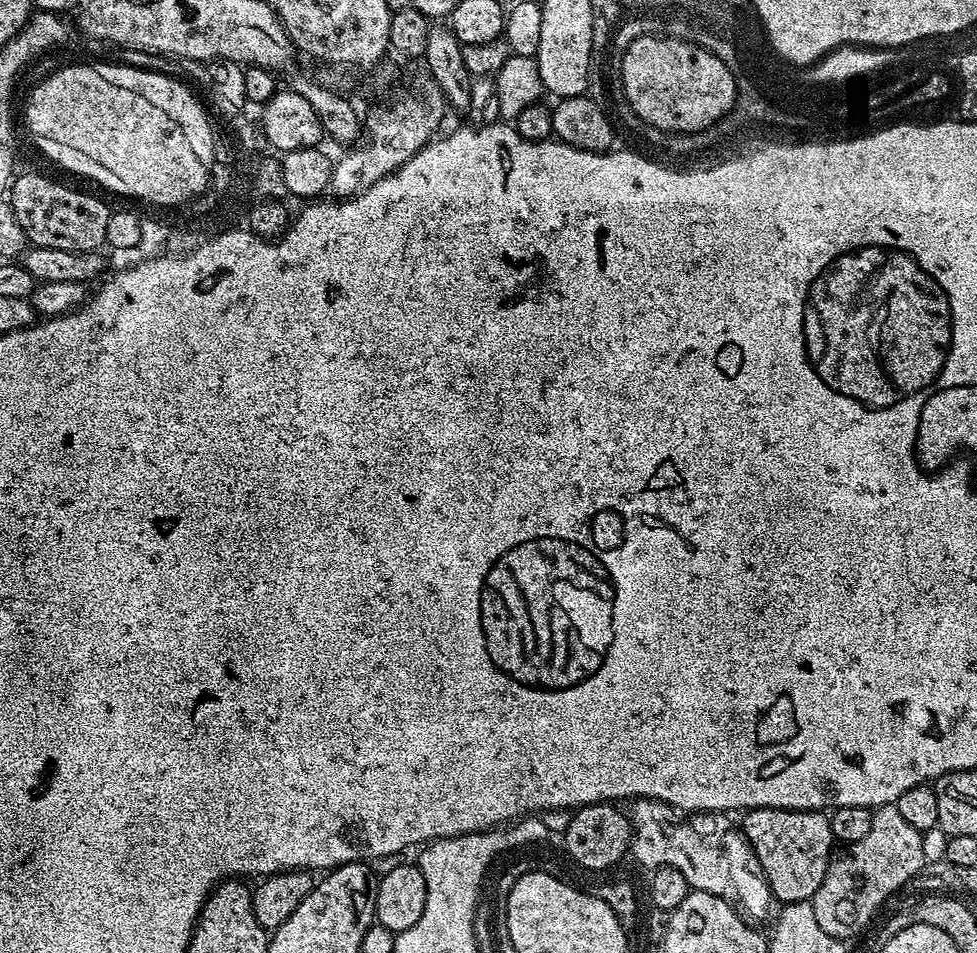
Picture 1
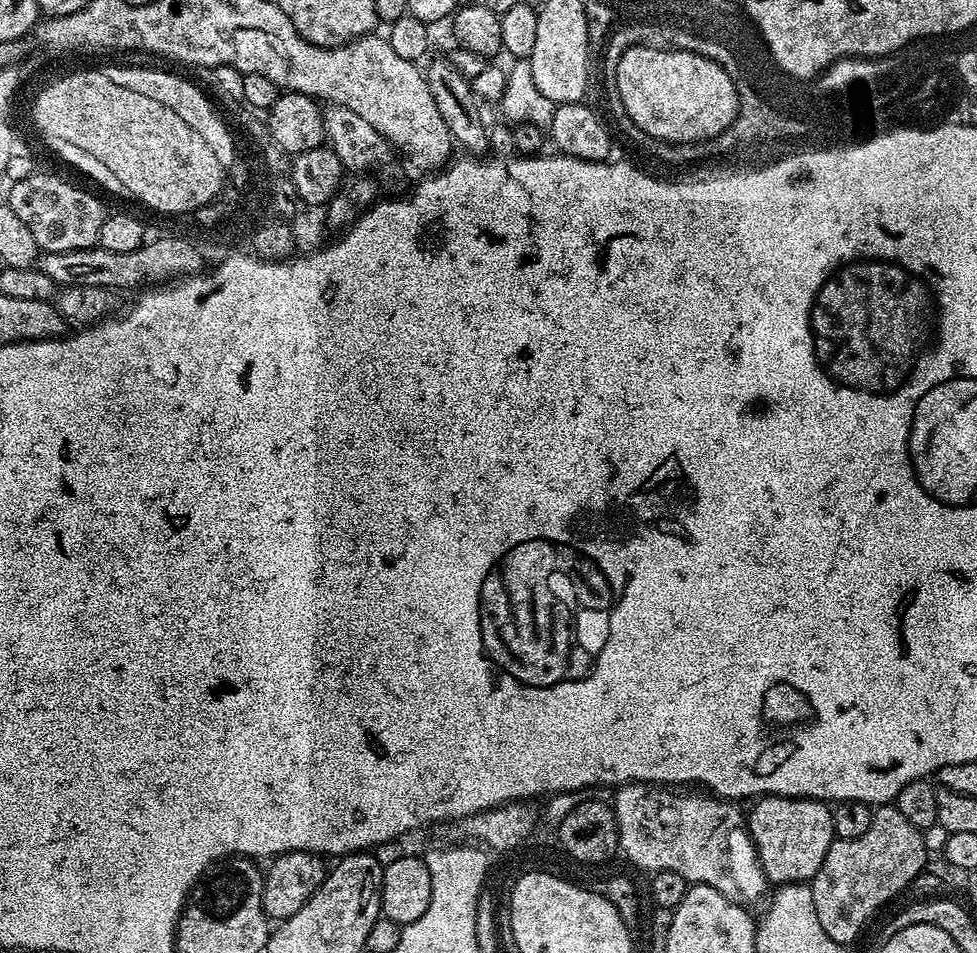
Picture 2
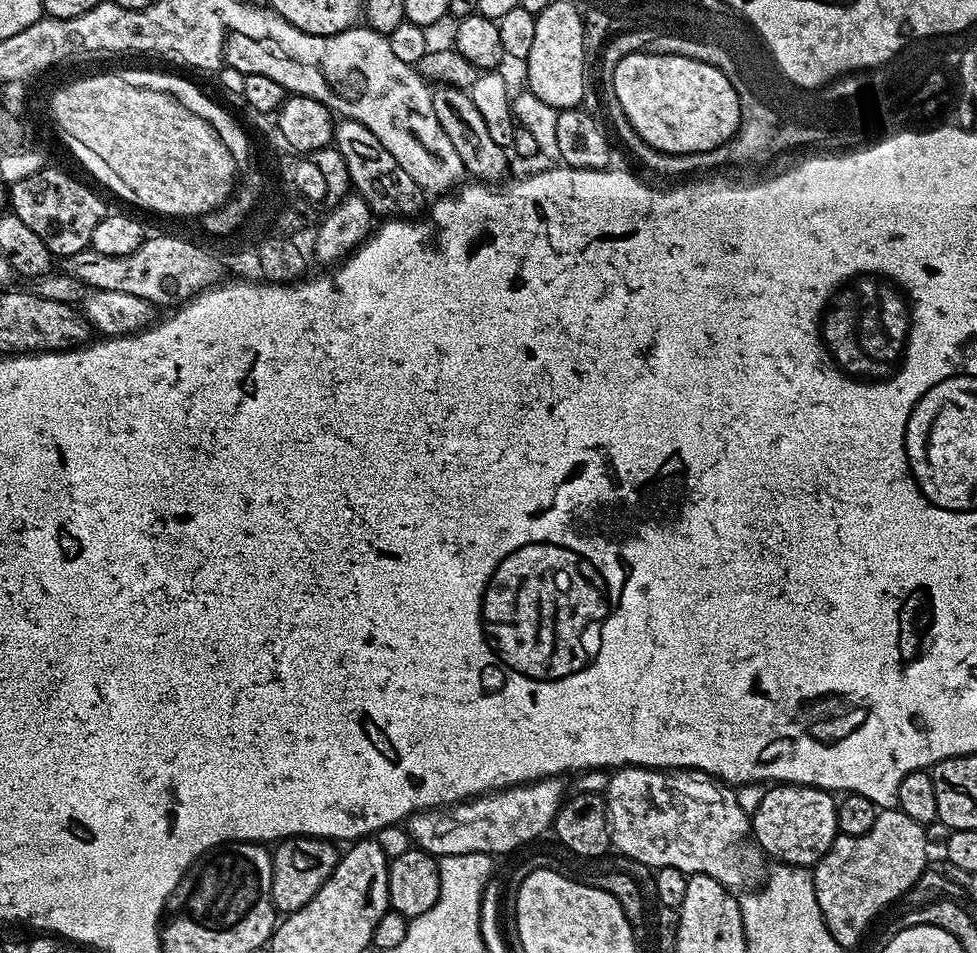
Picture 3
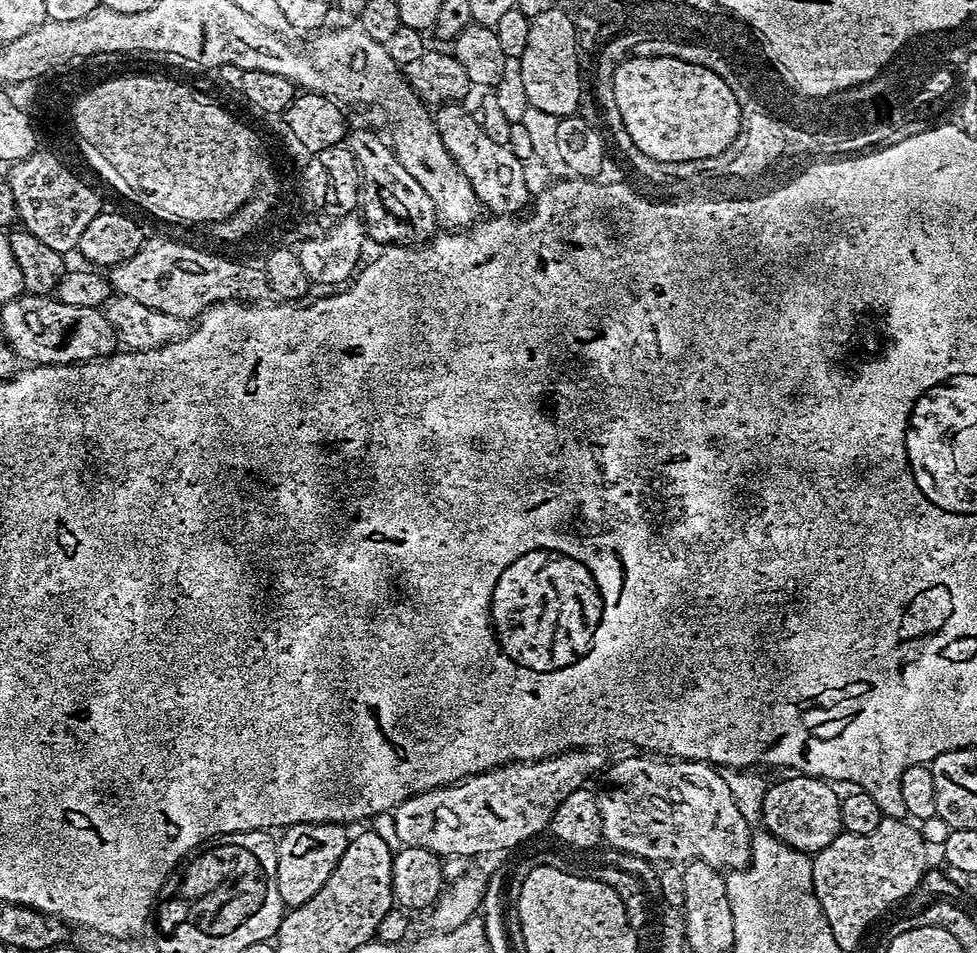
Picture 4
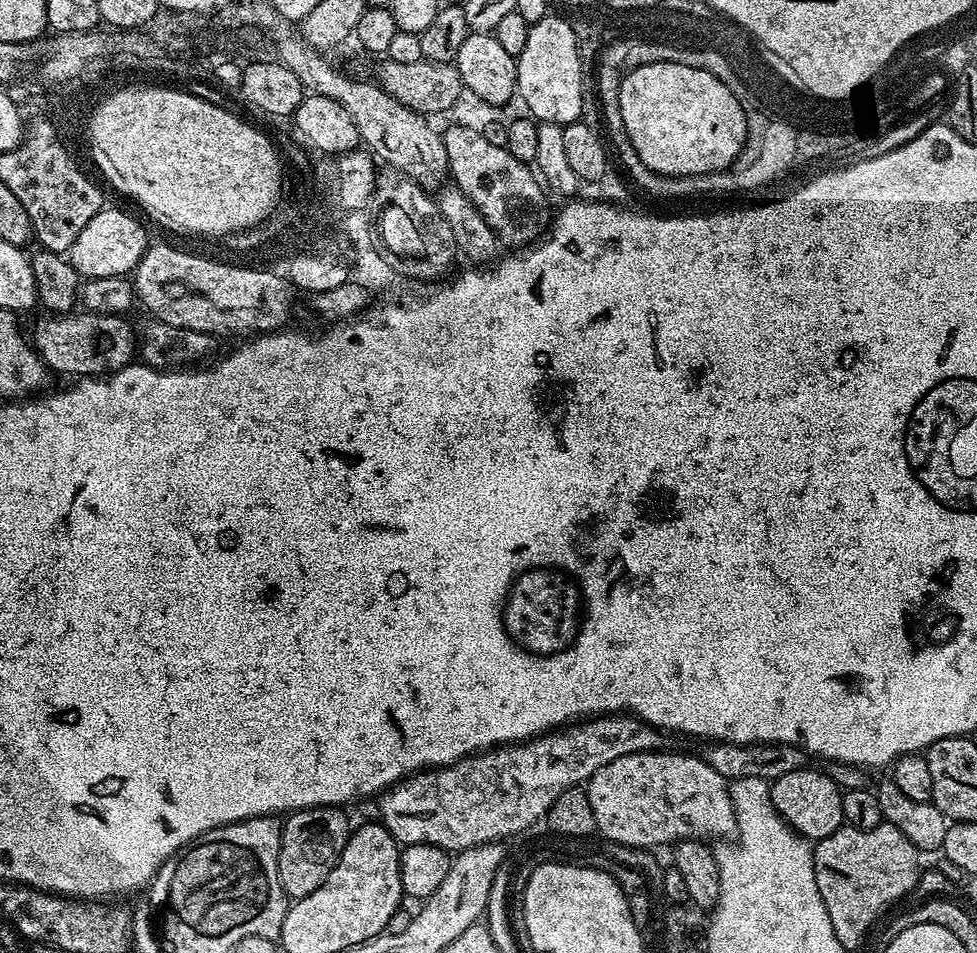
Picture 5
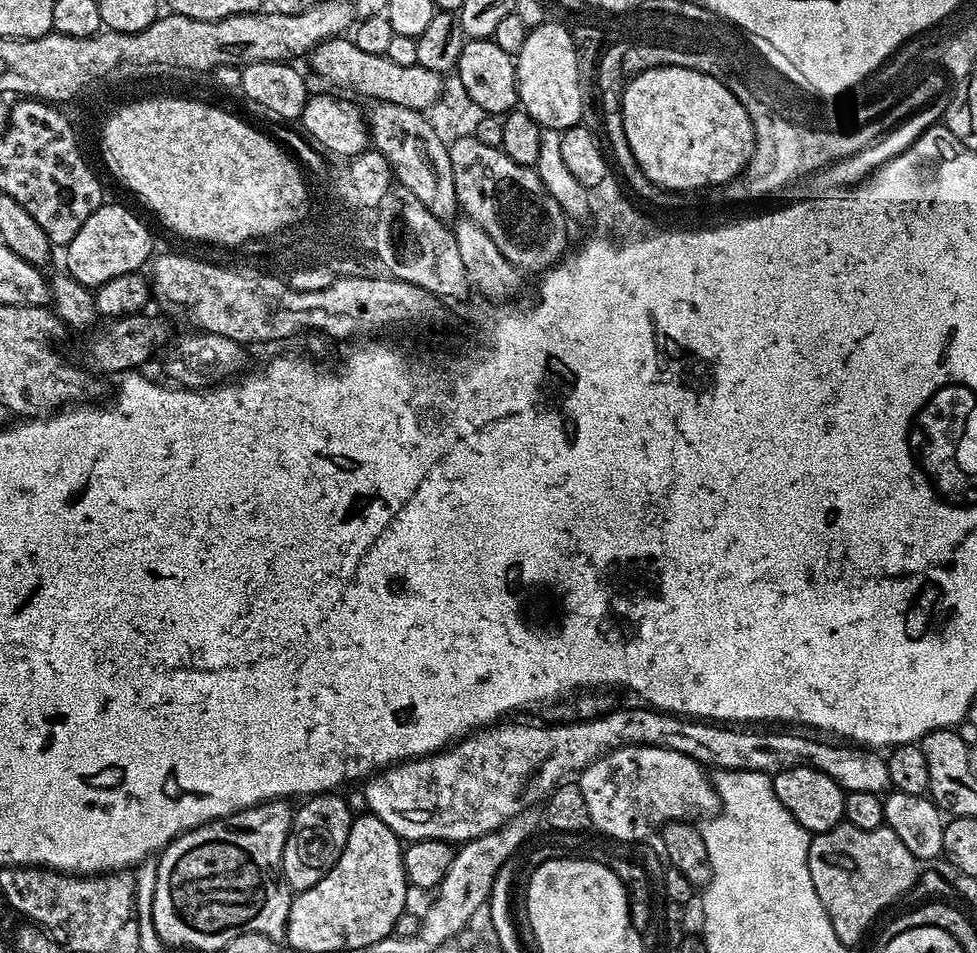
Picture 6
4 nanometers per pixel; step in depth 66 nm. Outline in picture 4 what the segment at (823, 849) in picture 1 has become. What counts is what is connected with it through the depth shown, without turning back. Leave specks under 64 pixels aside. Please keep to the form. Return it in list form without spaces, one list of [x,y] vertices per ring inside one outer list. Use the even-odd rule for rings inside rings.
[[[788,774],[785,780],[769,783],[766,798],[762,802],[759,819],[764,820],[763,827],[774,838],[778,838],[786,846],[797,848],[800,852],[815,854],[834,838],[840,835],[840,797],[833,785],[818,776],[802,776]]]

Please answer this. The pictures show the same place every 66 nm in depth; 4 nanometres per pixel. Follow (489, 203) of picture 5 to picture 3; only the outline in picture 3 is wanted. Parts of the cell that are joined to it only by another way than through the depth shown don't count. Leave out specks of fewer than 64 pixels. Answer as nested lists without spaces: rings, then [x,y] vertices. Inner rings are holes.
[[[449,84],[433,87],[432,101],[434,114],[438,114],[438,123],[442,130],[446,130],[454,150],[458,150],[459,156],[462,157],[465,173],[484,182],[499,181],[496,179],[508,168],[509,153],[490,138],[486,122],[483,121],[481,105],[475,104],[465,89],[455,88]]]

